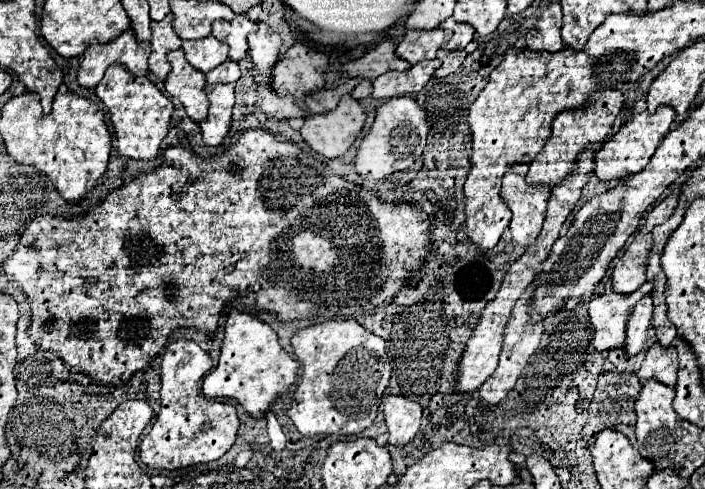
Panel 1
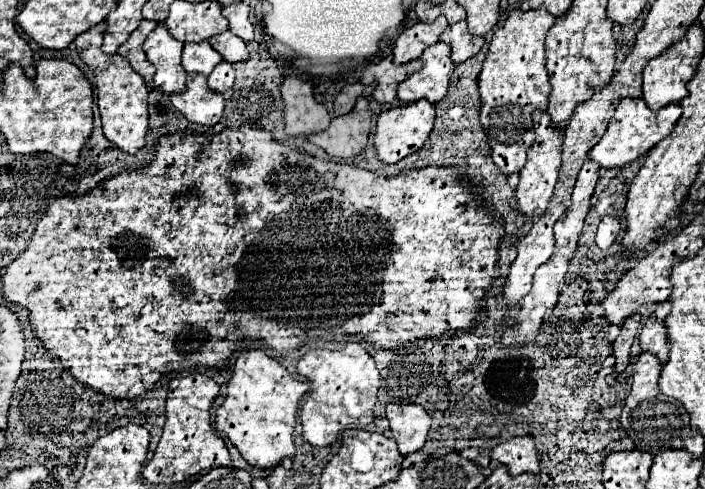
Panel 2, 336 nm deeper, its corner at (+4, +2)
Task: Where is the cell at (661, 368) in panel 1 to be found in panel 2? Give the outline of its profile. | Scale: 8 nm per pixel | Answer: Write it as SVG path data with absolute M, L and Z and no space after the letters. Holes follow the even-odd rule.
M663 302L657 306L657 310L649 316L647 324L641 330L641 348L657 354L657 358L665 364L669 356L669 340L665 330L665 318L669 314L669 302Z

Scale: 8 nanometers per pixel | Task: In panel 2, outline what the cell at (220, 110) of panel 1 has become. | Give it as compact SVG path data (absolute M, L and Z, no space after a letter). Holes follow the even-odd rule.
M187 74L187 84L181 94L171 94L171 104L189 120L203 126L215 126L223 114L223 94L209 90L207 78Z

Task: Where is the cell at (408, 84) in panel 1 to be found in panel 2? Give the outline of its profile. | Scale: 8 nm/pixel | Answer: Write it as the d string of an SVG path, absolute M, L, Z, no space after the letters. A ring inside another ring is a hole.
M435 42L423 52L421 58L425 62L423 70L399 84L397 98L403 102L427 98L431 104L435 104L447 94L447 86L455 68L451 60L451 48L445 42Z

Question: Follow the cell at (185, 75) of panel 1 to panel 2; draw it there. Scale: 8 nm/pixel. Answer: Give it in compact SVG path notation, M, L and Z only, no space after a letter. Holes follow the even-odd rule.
M161 22L147 36L143 44L147 60L155 66L153 82L165 94L177 94L185 90L187 72L181 66L183 44L167 34L167 26Z

